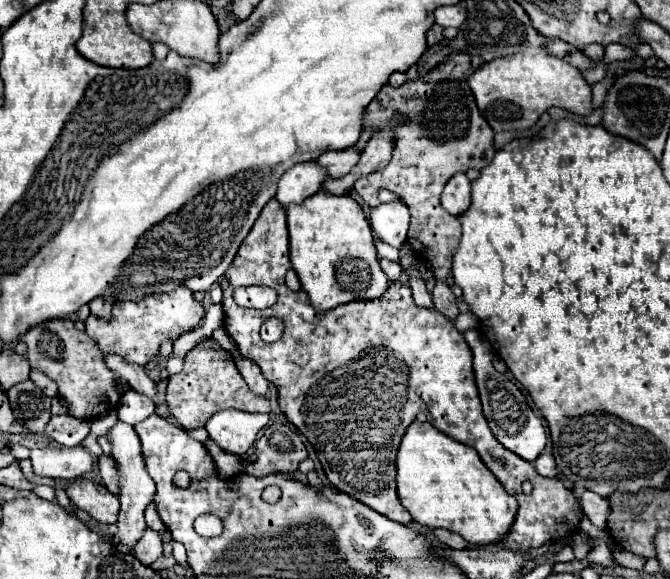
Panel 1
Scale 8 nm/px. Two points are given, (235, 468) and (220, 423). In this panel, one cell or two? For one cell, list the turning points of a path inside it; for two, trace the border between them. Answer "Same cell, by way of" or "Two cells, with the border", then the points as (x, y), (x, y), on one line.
Two cells, with the border (210, 438), (224, 452), (244, 456)

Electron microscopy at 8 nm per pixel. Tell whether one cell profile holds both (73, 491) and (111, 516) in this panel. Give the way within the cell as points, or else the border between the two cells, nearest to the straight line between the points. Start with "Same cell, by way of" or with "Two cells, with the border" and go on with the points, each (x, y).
Same cell, by way of (92, 500)

